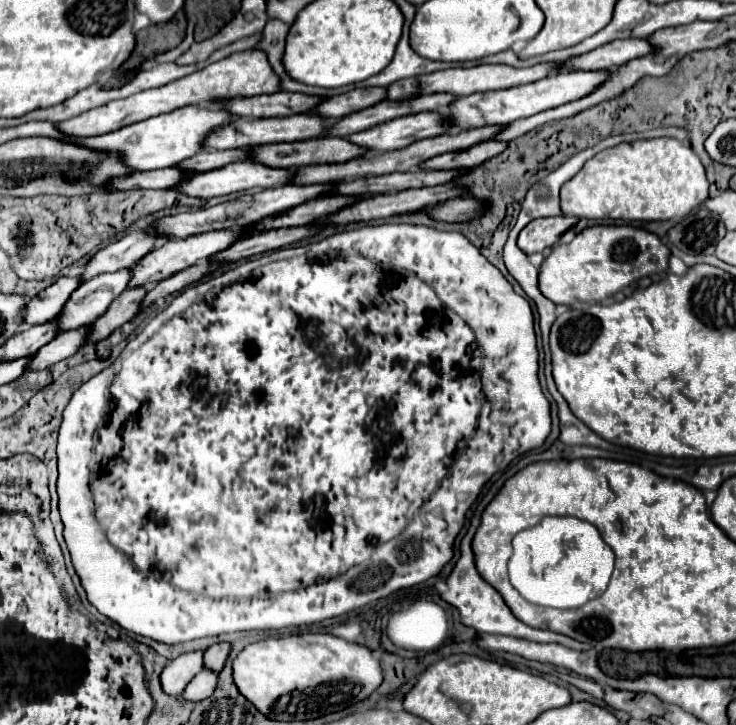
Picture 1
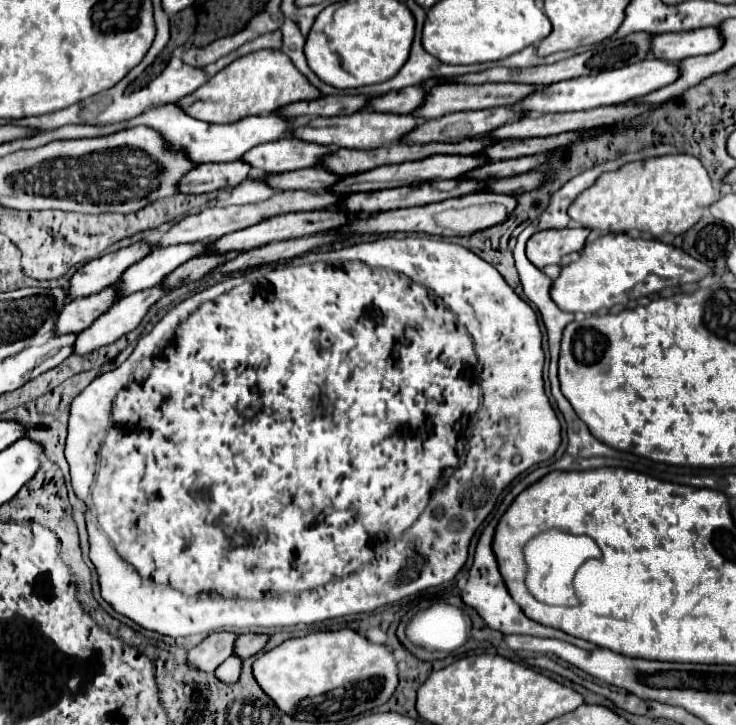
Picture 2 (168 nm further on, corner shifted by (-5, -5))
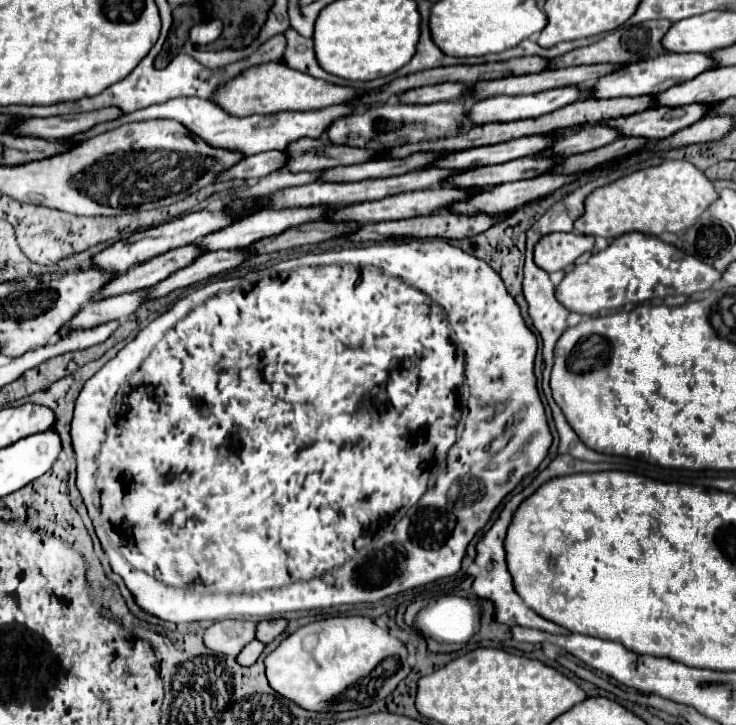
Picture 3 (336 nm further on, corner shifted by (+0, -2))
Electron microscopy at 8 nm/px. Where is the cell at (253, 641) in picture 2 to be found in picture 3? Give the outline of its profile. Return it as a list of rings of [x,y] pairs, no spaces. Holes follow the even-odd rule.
[[[284,619],[258,621],[258,625],[256,625],[256,639],[258,639],[260,643],[270,643],[270,641],[274,641],[284,629],[286,629],[286,621],[284,621]]]

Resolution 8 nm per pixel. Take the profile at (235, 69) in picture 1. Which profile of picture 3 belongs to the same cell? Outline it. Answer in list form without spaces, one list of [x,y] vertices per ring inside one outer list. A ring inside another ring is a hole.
[[[268,61],[260,63],[254,67],[244,69],[238,73],[238,77],[232,77],[230,81],[222,83],[212,95],[212,101],[222,107],[232,117],[248,117],[254,113],[278,113],[278,111],[308,111],[308,109],[318,109],[318,107],[328,107],[328,105],[342,105],[350,95],[356,95],[356,89],[350,87],[338,87],[330,85],[322,79],[314,79],[302,71],[296,71],[288,67],[282,61]]]

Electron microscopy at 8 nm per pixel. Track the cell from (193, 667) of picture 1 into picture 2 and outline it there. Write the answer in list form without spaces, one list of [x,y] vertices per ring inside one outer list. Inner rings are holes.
[[[233,632],[209,634],[201,644],[189,650],[189,666],[203,672],[213,672],[217,666],[221,666],[221,662],[225,662],[233,654],[235,638],[237,634]]]

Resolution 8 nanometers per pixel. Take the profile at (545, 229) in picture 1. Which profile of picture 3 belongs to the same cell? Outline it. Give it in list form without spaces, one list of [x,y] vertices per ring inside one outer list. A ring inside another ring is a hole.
[[[548,233],[534,247],[534,263],[552,273],[574,263],[582,253],[594,249],[592,235],[576,233]]]

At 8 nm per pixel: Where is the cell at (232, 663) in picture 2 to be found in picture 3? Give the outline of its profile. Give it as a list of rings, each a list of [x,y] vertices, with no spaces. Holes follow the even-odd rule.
[[[258,641],[248,643],[248,645],[238,653],[238,657],[236,657],[238,665],[242,665],[242,667],[252,665],[252,663],[258,659],[258,655],[262,653],[262,649],[264,649],[264,643],[258,643]]]

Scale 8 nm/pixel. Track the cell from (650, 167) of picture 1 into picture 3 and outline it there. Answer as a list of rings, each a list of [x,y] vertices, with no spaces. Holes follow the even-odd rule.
[[[664,161],[656,167],[634,171],[618,181],[594,189],[584,201],[584,213],[574,221],[578,235],[602,235],[606,239],[622,233],[640,231],[646,235],[662,235],[664,231],[680,233],[696,223],[696,219],[718,199],[712,181],[688,161]]]

